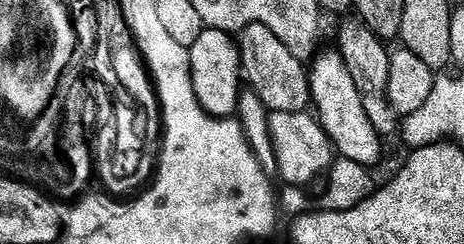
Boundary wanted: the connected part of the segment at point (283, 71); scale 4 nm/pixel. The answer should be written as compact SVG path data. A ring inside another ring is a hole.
M247 25L239 32L239 50L241 52L241 69L248 86L256 92L270 111L279 113L308 112L311 107L313 94L309 88L309 72L302 60L296 59L267 29L267 25Z

